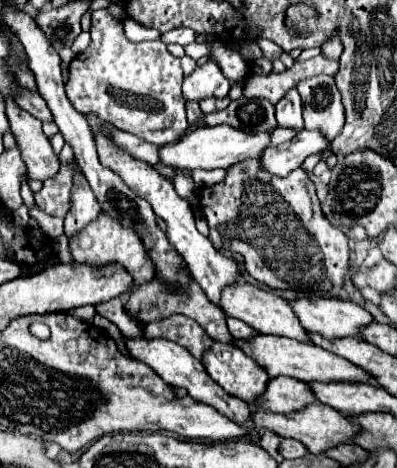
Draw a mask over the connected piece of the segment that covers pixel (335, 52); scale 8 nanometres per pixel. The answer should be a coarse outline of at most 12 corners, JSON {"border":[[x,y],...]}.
{"border":[[337,37],[325,39],[321,49],[327,57],[339,59],[343,45]]}

